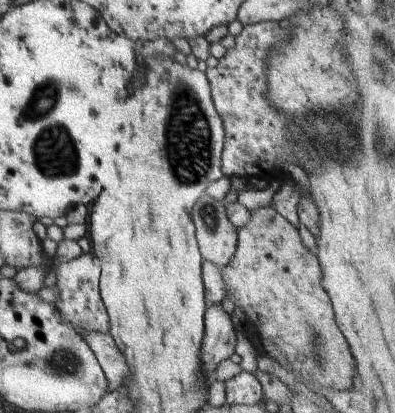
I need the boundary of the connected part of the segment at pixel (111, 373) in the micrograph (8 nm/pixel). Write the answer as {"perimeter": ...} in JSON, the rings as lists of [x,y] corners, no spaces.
{"perimeter":[[[83,332],[82,337],[104,372],[108,383],[107,393],[123,388],[129,369],[111,335],[102,332]]]}

